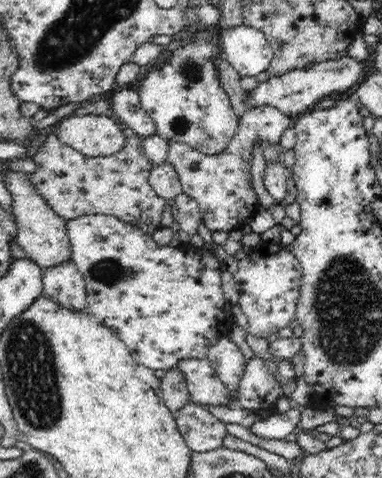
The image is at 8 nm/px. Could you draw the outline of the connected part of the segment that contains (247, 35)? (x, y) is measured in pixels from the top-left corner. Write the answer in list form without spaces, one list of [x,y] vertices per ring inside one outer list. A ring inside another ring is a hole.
[[[244,23],[221,32],[224,56],[241,77],[255,77],[268,71],[273,50],[265,33]]]

